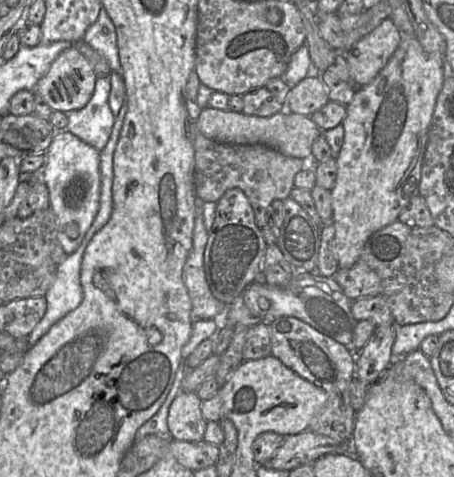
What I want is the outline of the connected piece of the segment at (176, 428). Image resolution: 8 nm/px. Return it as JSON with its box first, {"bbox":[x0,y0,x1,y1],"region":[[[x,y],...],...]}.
{"bbox":[167,391,208,441],"region":[[[180,391],[168,411],[167,426],[179,441],[201,441],[208,421],[201,411],[202,401],[196,392]]]}

